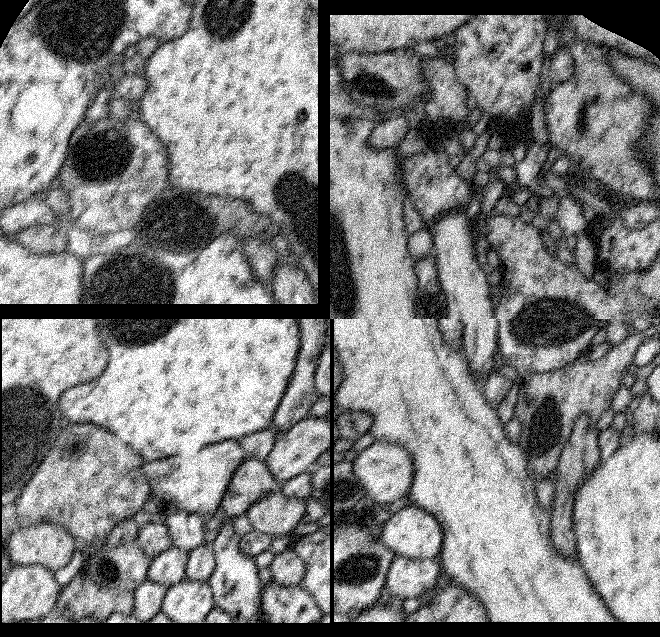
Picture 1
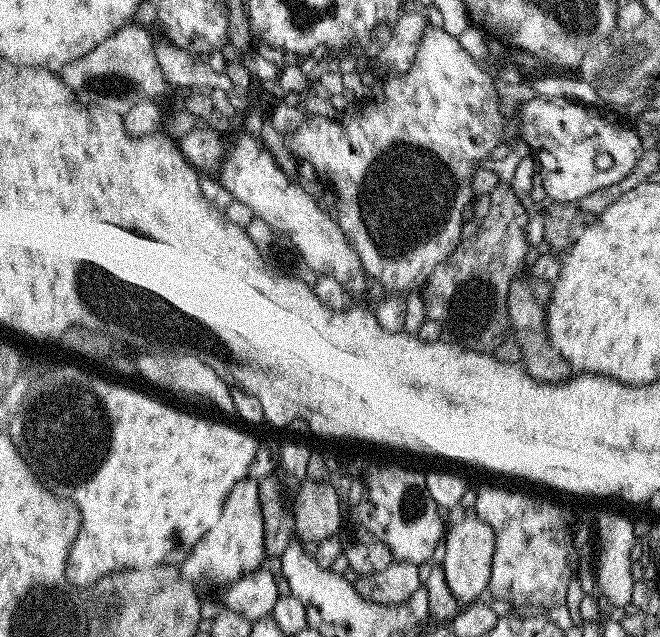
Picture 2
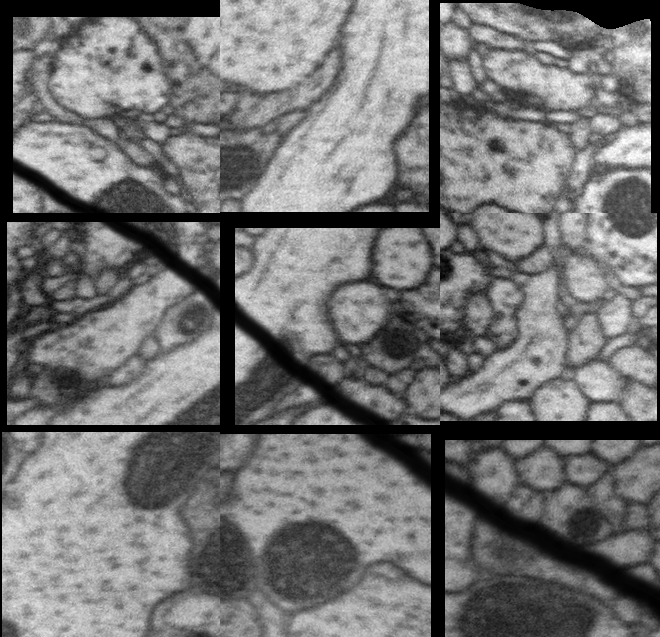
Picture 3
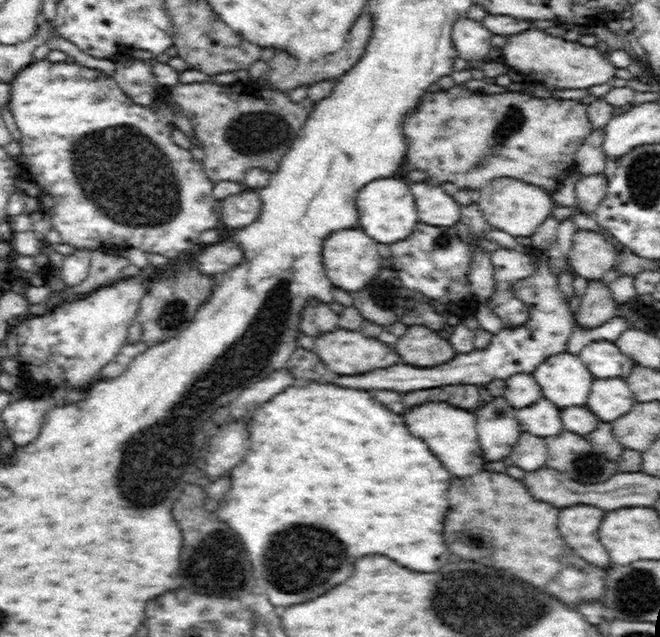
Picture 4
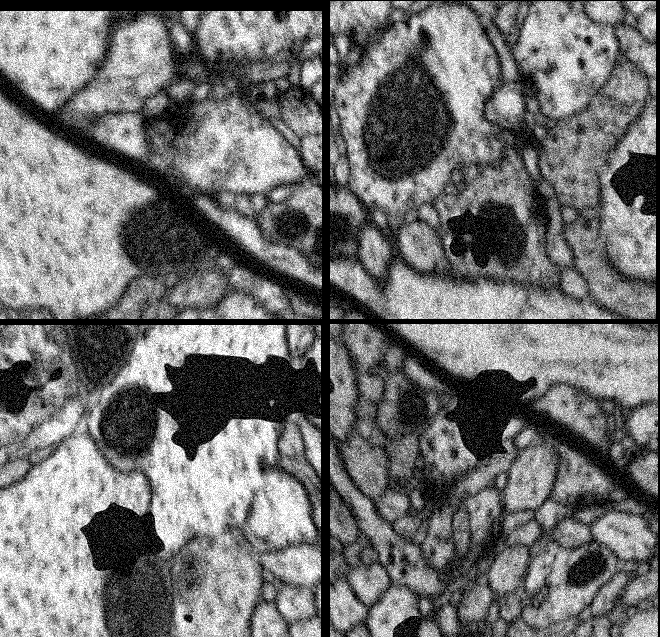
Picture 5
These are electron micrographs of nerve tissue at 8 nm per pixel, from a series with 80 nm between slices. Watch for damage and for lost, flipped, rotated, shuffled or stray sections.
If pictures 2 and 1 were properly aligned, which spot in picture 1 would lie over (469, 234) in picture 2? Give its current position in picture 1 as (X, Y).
(574, 364)

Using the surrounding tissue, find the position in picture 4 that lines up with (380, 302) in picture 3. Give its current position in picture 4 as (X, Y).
(371, 254)

